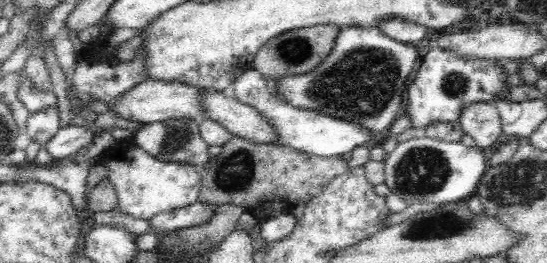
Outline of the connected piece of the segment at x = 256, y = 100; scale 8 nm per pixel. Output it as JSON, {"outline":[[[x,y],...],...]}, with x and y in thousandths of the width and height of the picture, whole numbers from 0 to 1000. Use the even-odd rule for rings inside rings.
{"outline":[[[466,262],[442,274],[426,316],[426,365],[448,403],[457,403],[490,464],[490,479],[501,510],[501,540],[506,555],[532,563],[539,582],[561,586],[583,601],[623,597],[631,582],[644,578],[649,555],[682,532],[686,513],[667,490],[653,460],[609,445],[580,414],[543,414],[519,388],[506,361],[490,342],[490,300],[484,300]]]}

